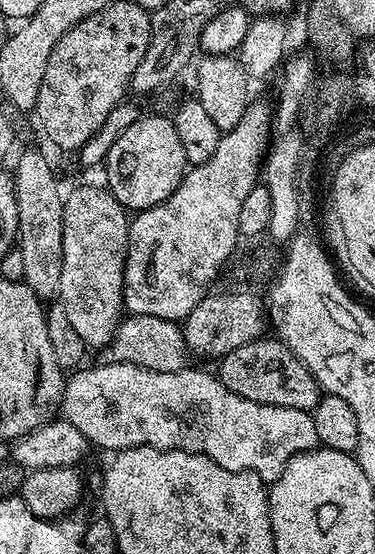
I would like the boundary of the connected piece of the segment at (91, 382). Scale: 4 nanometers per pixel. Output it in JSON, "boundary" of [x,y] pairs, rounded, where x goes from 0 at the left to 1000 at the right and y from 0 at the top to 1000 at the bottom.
{"boundary":[[[301,650],[285,657],[245,659],[237,666],[205,664],[171,690],[168,758],[197,764],[197,771],[208,771],[208,778],[219,778],[253,809],[259,803],[267,810],[317,814],[387,803],[547,818],[603,850],[667,850],[685,854],[709,872],[723,872],[752,857],[763,836],[787,818],[811,818],[853,803],[824,740],[701,731],[645,720],[645,713],[624,713],[624,706],[605,702],[573,671],[541,673],[533,666],[493,662],[445,673]]]}

